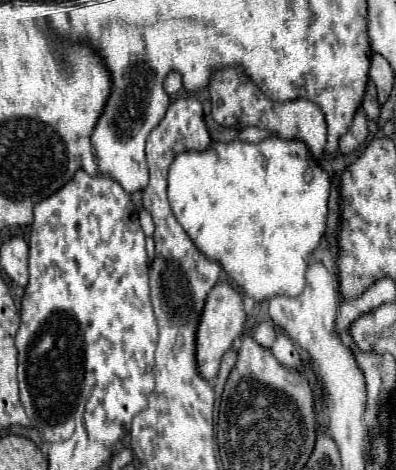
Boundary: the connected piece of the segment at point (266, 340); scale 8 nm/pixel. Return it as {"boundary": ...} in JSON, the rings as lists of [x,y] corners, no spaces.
{"boundary":[[[260,323],[256,327],[256,331],[254,331],[252,337],[254,337],[254,341],[258,345],[262,345],[264,349],[270,349],[272,343],[274,343],[274,339],[276,339],[276,331],[274,331],[274,327],[270,323]]]}

